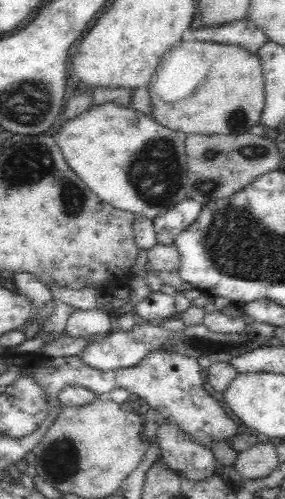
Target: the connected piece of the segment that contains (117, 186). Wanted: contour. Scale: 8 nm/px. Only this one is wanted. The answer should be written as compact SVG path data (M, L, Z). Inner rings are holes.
M108 101L65 121L54 138L70 169L92 193L116 209L154 219L187 197L186 137L131 106Z

